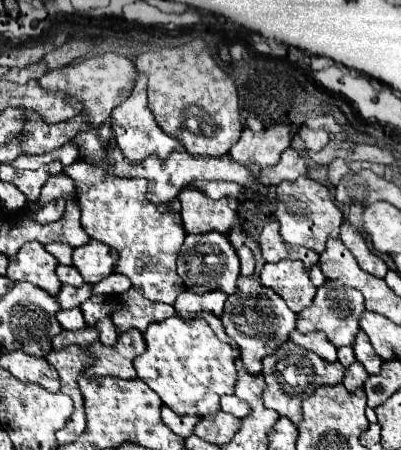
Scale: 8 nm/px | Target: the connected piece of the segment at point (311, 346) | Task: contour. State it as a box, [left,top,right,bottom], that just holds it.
[290,329,336,363]

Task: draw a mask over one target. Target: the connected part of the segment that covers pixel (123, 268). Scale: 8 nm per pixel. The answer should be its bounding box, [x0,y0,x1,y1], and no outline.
[64,159,186,305]

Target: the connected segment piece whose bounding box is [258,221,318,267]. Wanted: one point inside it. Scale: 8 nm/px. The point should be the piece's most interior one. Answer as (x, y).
(274, 248)

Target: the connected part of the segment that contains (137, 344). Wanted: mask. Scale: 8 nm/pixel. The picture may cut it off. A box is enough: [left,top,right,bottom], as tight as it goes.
[86,329,146,379]

